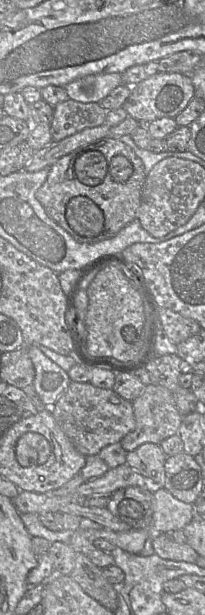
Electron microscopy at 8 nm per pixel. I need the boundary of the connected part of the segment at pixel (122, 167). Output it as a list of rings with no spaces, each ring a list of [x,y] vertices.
[[[105,137],[61,157],[36,191],[47,215],[76,241],[94,244],[114,237],[137,219],[146,173],[143,162],[118,137]]]

